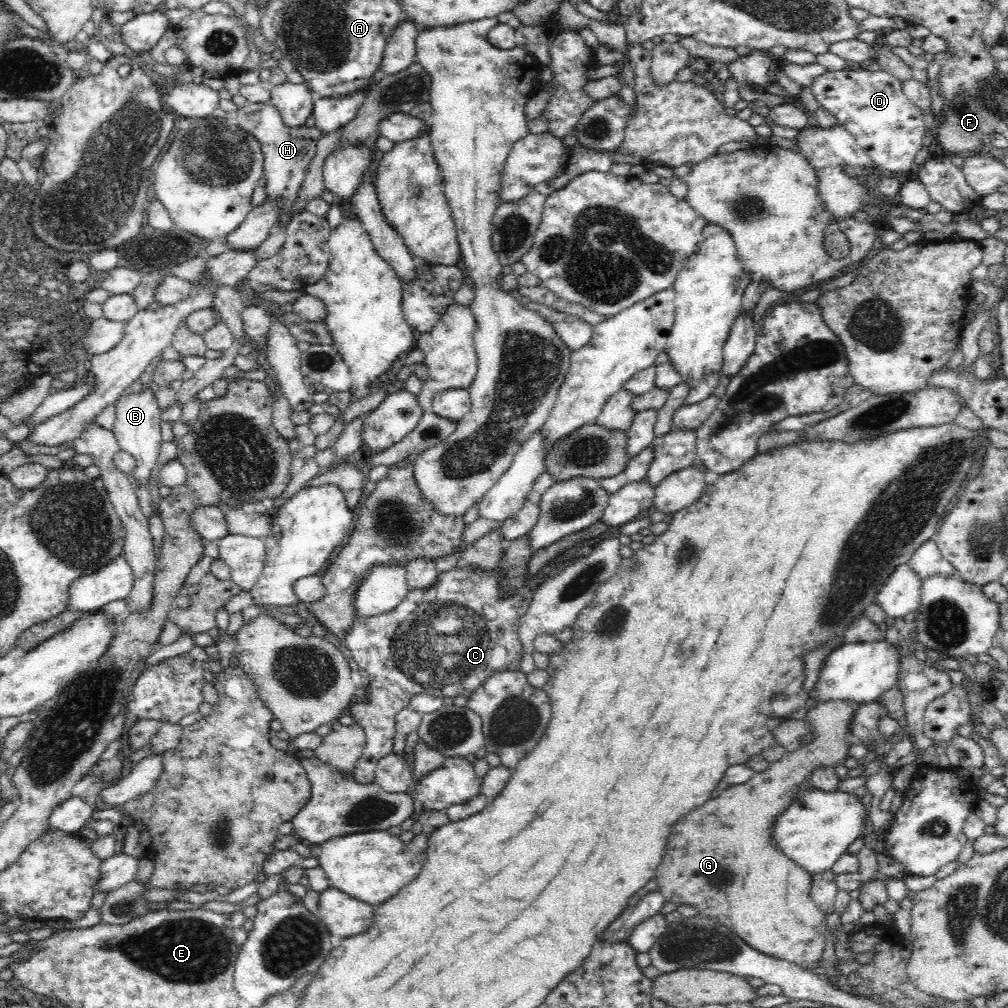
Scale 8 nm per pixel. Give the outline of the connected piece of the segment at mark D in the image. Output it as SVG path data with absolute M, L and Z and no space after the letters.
M844 68L838 71L826 71L822 76L817 76L809 87L810 94L815 96L815 101L820 102L822 107L834 114L838 125L842 125L854 135L874 164L888 172L898 174L898 172L908 172L912 168L914 156L923 147L922 138L927 132L926 124L922 119L924 112L904 94L902 83L900 79L882 69L870 71L864 68L857 70Z

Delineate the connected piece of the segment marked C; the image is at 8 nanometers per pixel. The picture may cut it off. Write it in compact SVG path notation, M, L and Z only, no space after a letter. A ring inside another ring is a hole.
M453 567L440 573L432 586L409 591L394 610L352 622L344 642L360 670L366 670L369 676L369 686L366 689L368 702L353 705L347 711L366 734L362 757L352 772L359 784L364 786L374 782L377 762L394 752L396 716L400 710L410 707L412 696L429 694L443 699L469 697L496 671L520 670L522 654L525 653L519 635L520 619L526 614L536 589L532 590L524 584L513 595L504 597L498 587L502 576L504 573L498 570Z

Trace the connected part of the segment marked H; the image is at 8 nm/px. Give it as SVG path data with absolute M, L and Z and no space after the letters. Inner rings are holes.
M247 101L242 107L237 108L238 126L250 132L260 141L264 153L264 174L266 184L263 188L266 199L276 199L280 203L280 216L276 223L283 228L288 226L291 204L296 200L298 191L305 179L311 160L317 151L317 142L321 137L318 127L288 127L280 115L280 111L274 105L268 103L251 103Z

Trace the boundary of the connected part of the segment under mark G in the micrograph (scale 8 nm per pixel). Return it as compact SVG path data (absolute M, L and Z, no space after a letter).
M826 700L826 702L818 702L815 708L807 711L806 718L809 721L814 739L810 744L806 744L799 750L793 752L786 752L781 760L770 762L770 769L765 772L755 772L755 774L744 784L730 786L724 790L722 794L715 798L710 798L704 806L698 806L696 810L692 810L690 814L686 814L680 822L676 822L676 826L672 828L672 834L668 838L668 846L666 846L666 854L664 854L664 860L662 864L658 866L656 870L656 880L658 880L658 886L660 886L660 892L664 895L667 902L675 902L677 905L688 905L698 909L700 915L710 917L716 920L716 922L723 924L726 928L732 930L736 936L739 936L744 942L747 942L754 950L759 950L762 954L767 954L772 958L779 958L780 960L787 960L797 964L804 970L810 970L814 968L820 962L822 954L824 952L824 946L826 944L826 914L824 914L811 898L810 889L813 881L813 875L806 872L804 868L798 866L794 861L788 859L778 847L776 843L772 841L771 830L773 829L773 822L775 818L783 813L783 810L792 802L792 799L800 792L799 787L802 786L805 780L808 780L814 770L818 767L832 767L834 768L840 763L844 763L848 758L850 746L856 745L856 737L850 733L850 724L852 724L852 718L856 714L857 705L855 702L849 702L849 700Z

